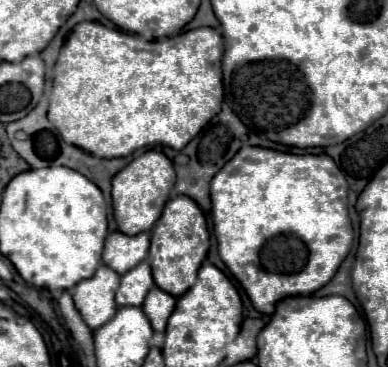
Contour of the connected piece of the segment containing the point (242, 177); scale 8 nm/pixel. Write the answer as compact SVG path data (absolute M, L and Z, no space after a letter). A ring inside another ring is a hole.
M249 145L241 147L213 177L213 231L219 257L241 283L259 313L273 315L277 301L295 295L311 295L331 281L355 237L347 211L347 191L347 181L329 155L293 155Z

